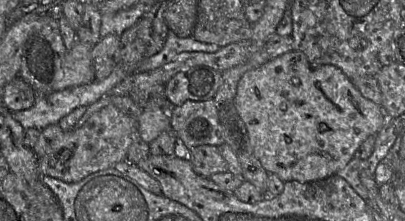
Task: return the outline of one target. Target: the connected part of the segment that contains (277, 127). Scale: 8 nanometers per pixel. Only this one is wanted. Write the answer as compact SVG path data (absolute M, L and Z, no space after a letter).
M296 50L274 58L256 69L247 71L238 82L234 103L247 129L255 156L269 174L277 175L283 182L313 182L336 175L352 160L362 142L369 136L376 135L388 119L382 107L365 98L341 69L330 64L314 67L303 52Z

